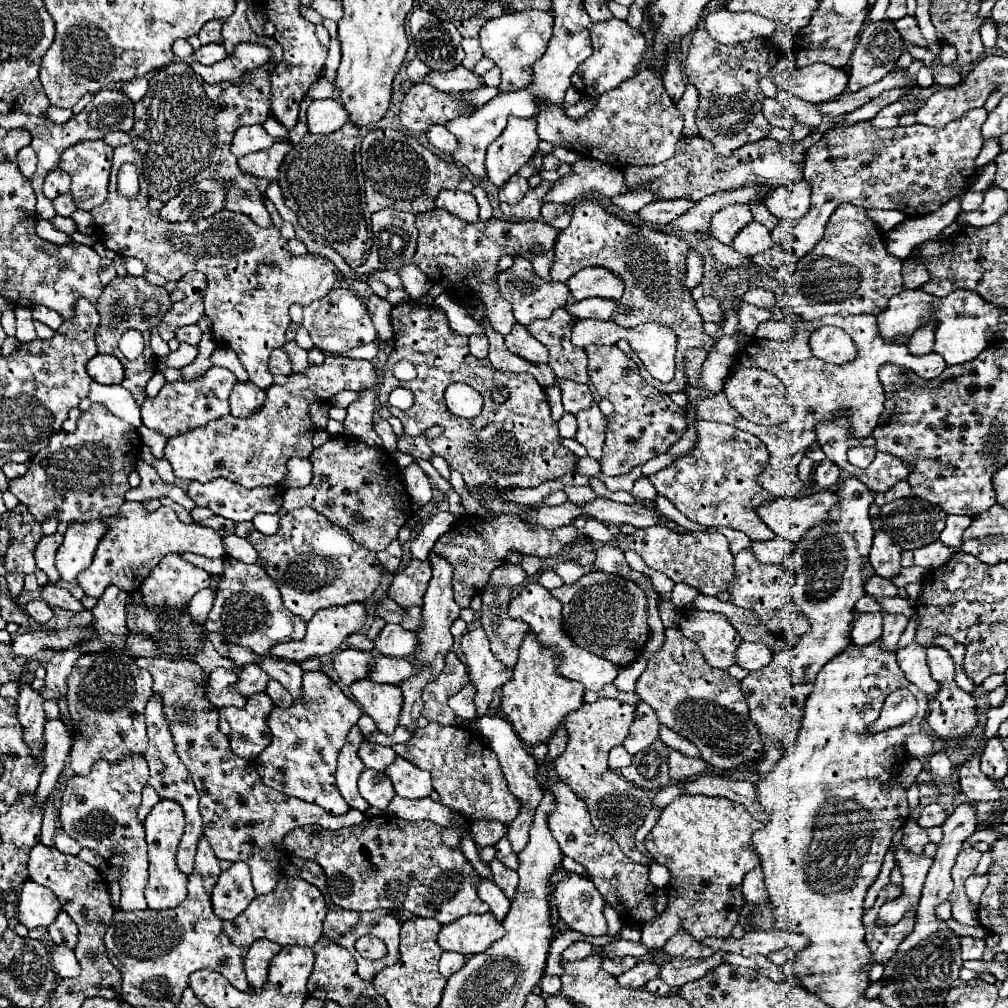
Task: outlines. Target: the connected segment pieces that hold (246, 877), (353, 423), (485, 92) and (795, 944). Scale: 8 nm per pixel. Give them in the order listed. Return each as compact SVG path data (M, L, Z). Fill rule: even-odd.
M232 863L230 869L220 873L212 891L212 909L220 919L238 917L254 899L250 883L250 869L244 863Z
M362 389L358 391L358 399L348 407L348 415L344 419L344 429L348 435L364 441L370 447L382 447L380 437L372 429L372 413L374 413L376 391Z
M480 87L480 89L476 89L476 91L472 91L472 93L464 93L464 97L462 97L462 101L472 101L474 105L478 105L478 107L482 107L482 105L486 105L492 97L496 97L498 95L498 89L494 87L494 89L490 89L490 87Z
M772 929L772 931L748 931L742 939L734 939L734 937L706 937L702 939L702 945L708 945L714 951L730 951L730 953L740 953L740 955L768 955L770 951L782 949L782 947L792 947L794 951L804 949L806 945L806 937L804 935L796 935L796 933L786 933L780 929Z

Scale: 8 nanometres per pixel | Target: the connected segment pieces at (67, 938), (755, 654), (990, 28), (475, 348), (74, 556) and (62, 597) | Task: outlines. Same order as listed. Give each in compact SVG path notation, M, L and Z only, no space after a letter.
M60 911L54 919L54 923L50 925L50 937L56 945L64 945L64 947L76 947L78 941L78 929L76 923L68 917L68 913Z
M740 643L734 655L736 663L746 671L758 671L772 661L772 651L762 643Z
M986 21L986 23L982 25L980 35L982 35L982 41L984 41L984 47L986 47L986 49L996 47L996 27L994 27L990 21Z
M472 335L470 337L470 353L478 359L488 357L488 339L484 335Z
M102 519L68 525L64 541L56 553L56 567L62 575L62 581L74 581L78 573L90 565L98 541L104 537L106 531L108 525Z
M48 583L46 587L42 587L42 599L44 599L48 605L52 605L52 607L62 607L62 609L74 613L78 613L78 611L84 609L82 603L80 603L78 599L74 599L68 589L58 587L58 585L52 585L52 583Z

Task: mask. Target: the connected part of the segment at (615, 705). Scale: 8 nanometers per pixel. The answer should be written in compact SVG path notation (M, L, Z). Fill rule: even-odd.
M600 699L596 703L584 703L578 711L568 713L564 717L564 727L568 731L568 745L566 751L554 761L554 769L574 793L580 797L592 817L592 825L598 831L608 833L622 849L626 857L630 857L634 863L648 865L650 859L636 851L634 845L634 833L644 823L646 813L652 809L652 799L648 793L630 781L624 781L616 771L612 771L606 761L612 747L622 745L628 737L628 729L632 725L634 707L620 703L616 699Z

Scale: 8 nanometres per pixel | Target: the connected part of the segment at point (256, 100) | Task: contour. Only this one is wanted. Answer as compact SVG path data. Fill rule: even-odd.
M172 63L152 75L148 93L136 103L136 123L128 133L132 145L142 155L150 197L166 203L184 187L202 179L214 179L227 188L226 209L248 215L260 227L272 225L270 213L256 189L258 179L244 177L230 151L230 141L238 127L264 123L270 113L270 77L266 69L268 65L262 65L242 85L210 85L196 77L188 63ZM227 179L232 180L230 186Z

